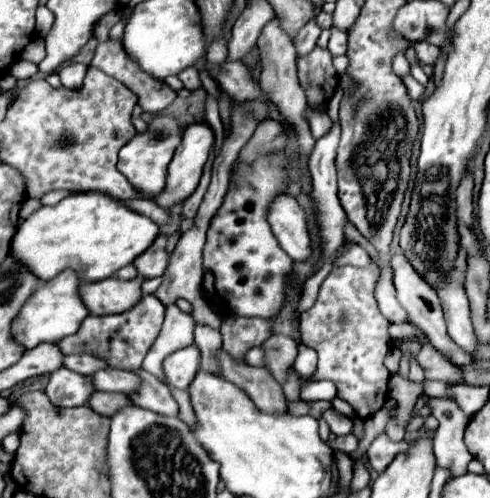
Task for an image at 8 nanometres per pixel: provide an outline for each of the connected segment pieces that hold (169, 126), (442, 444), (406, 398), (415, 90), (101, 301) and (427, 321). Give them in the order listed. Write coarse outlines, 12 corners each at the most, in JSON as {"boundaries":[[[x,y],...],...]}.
{"boundaries":[[[154,115],[120,149],[118,169],[156,195],[180,141],[172,115]],[[426,397],[440,421],[434,435],[438,467],[464,475],[472,455],[464,445],[470,417],[454,399]],[[400,375],[390,379],[390,397],[398,399],[396,417],[410,421],[422,383],[410,383]],[[412,75],[402,77],[412,99],[424,95],[424,87]],[[140,275],[84,283],[90,315],[122,313],[140,301]],[[404,255],[392,257],[394,287],[408,319],[456,365],[470,365],[446,333],[436,291]]]}

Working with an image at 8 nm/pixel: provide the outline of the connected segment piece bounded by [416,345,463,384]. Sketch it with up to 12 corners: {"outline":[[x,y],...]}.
{"outline":[[422,345],[416,361],[425,379],[458,384],[454,369],[432,345]]}

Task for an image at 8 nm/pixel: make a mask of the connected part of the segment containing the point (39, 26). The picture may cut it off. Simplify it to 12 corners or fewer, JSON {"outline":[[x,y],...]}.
{"outline":[[38,7],[36,31],[40,37],[52,27],[50,9]]}

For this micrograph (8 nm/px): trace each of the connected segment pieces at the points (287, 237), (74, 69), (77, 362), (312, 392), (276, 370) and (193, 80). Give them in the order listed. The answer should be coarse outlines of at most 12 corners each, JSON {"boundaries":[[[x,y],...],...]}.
{"boundaries":[[[276,195],[266,215],[280,247],[310,255],[306,217],[290,195]],[[84,63],[60,69],[62,85],[74,89],[86,75]],[[66,355],[64,367],[82,375],[104,369],[94,355]],[[306,381],[300,397],[332,401],[336,385],[332,381]],[[286,335],[264,341],[266,363],[282,383],[298,355],[298,343]],[[196,67],[178,73],[184,87],[190,91],[202,87]]]}

